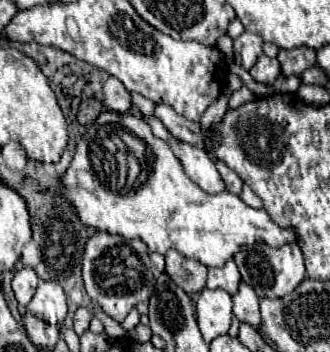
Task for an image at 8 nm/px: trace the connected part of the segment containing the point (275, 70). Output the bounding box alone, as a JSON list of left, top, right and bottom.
[251,56,281,84]

